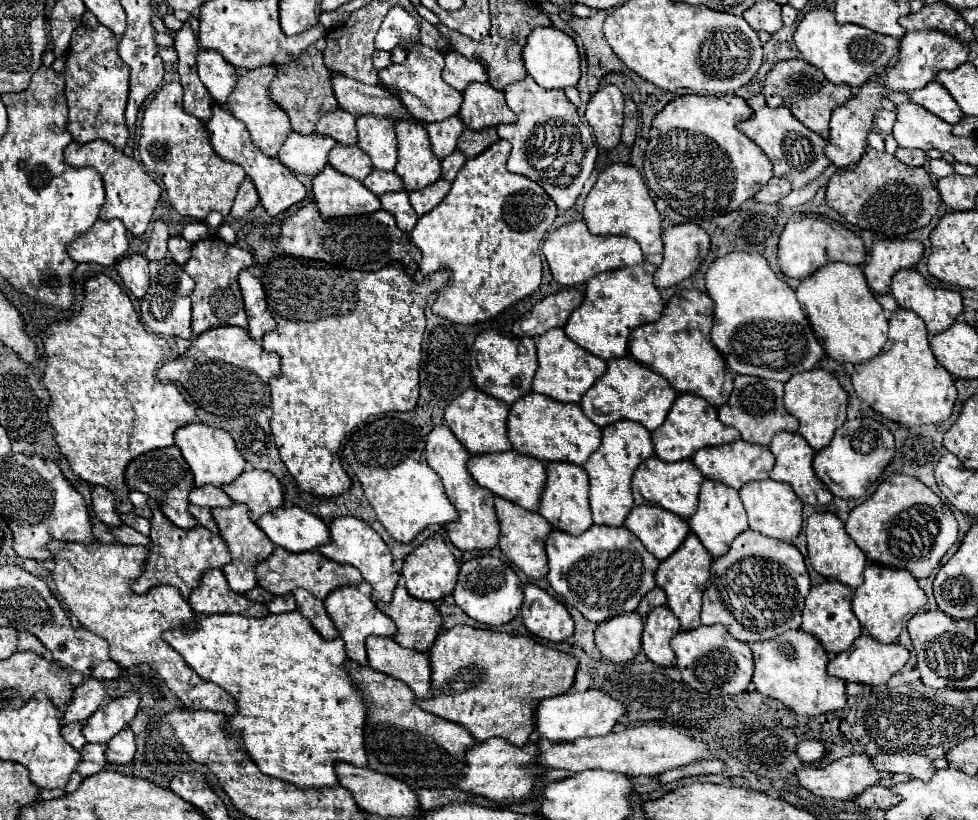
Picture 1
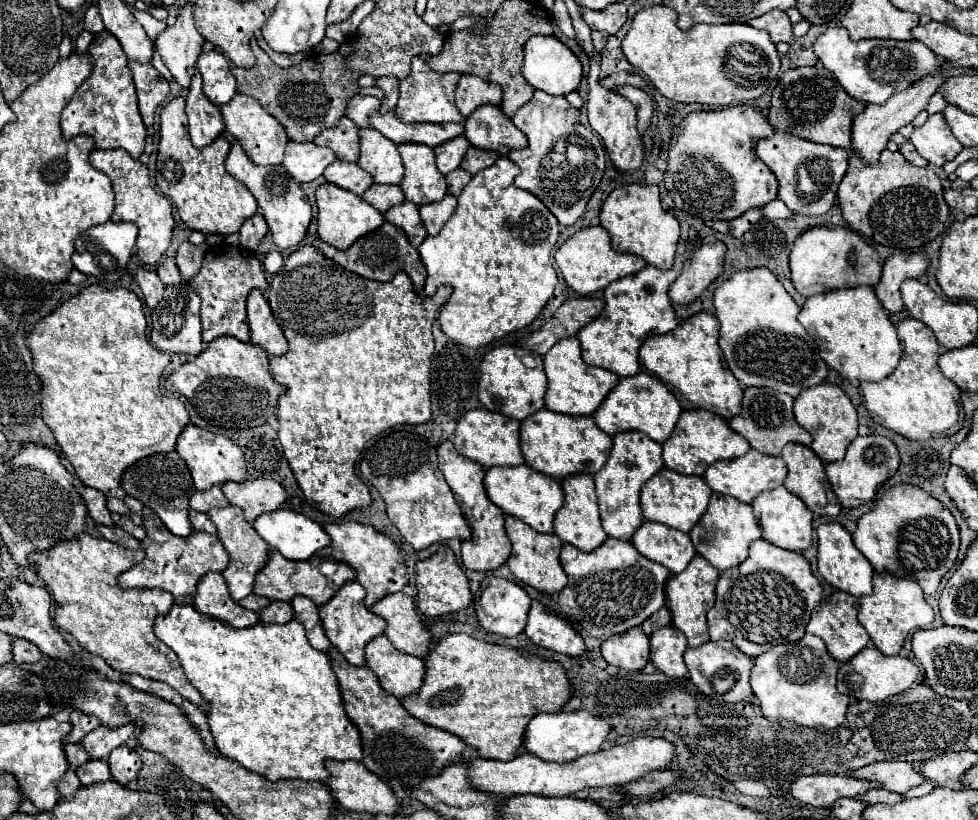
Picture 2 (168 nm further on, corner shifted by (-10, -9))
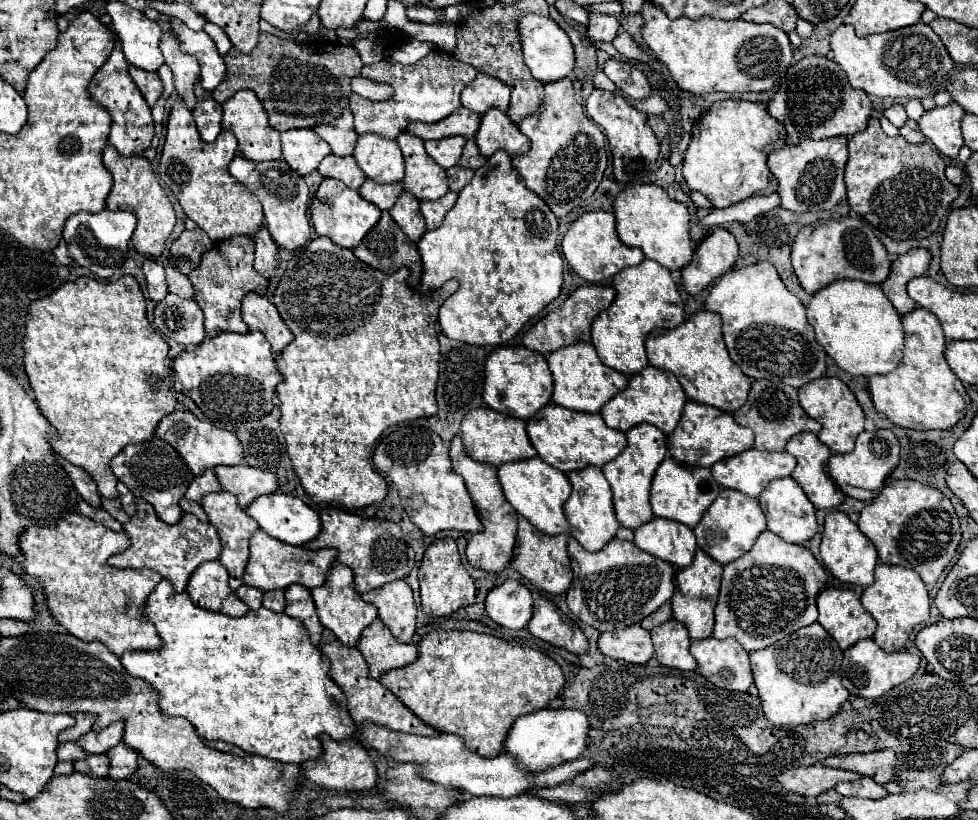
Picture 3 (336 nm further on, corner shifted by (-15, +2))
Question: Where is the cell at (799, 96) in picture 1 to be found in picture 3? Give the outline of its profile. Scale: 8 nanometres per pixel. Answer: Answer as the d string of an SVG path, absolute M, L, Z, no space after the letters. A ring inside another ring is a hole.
M809 55L799 63L791 65L781 81L779 91L771 99L767 111L777 119L791 143L801 143L803 139L829 139L829 137L849 137L867 127L871 115L871 99L867 93L853 89L847 81L845 71L827 57Z

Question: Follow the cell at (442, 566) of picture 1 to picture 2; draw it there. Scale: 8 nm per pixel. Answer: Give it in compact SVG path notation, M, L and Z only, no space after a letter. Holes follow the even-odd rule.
M446 544L440 546L440 550L434 556L418 562L414 566L414 570L416 570L416 588L418 588L418 610L424 616L452 614L452 612L458 612L472 604L472 592L468 586L468 578L462 572L462 568L458 566L450 546L446 546Z

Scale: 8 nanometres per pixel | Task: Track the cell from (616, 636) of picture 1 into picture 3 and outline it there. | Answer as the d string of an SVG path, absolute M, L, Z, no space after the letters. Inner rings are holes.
M631 625L627 629L601 633L601 637L597 639L597 647L603 655L611 659L621 659L635 665L647 663L653 655L651 635L641 625Z

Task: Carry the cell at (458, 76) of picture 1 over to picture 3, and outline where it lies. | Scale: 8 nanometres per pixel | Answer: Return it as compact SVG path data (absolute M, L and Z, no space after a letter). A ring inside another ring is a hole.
M479 73L477 79L471 81L471 85L467 85L467 89L461 93L461 105L479 115L485 115L491 107L507 113L509 89L499 79Z

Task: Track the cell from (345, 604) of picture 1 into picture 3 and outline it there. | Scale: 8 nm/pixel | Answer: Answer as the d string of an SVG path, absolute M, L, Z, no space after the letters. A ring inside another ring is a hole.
M335 563L335 567L329 569L327 583L323 583L321 587L311 589L311 597L315 601L315 607L317 607L317 613L319 613L319 619L321 619L323 627L331 629L339 637L339 641L349 645L349 647L355 647L357 641L359 641L361 631L373 619L377 619L377 609L371 603L365 603L361 599L361 595L353 587L353 573L351 573L351 569L347 569L341 563Z

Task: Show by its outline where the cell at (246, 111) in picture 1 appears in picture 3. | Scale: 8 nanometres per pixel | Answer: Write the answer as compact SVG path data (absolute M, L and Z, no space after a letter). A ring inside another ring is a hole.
M243 89L235 93L227 103L223 103L223 129L231 131L239 141L239 151L249 161L273 161L281 159L281 145L279 145L279 131L269 127L267 113L263 113L263 105L259 105L259 99L255 93Z

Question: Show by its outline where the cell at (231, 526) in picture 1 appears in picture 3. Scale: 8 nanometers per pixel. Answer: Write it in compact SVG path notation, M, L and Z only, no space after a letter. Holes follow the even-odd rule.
M217 491L217 493L207 493L201 501L201 507L203 511L207 513L209 517L209 523L217 529L219 533L219 539L221 539L221 555L219 555L219 561L223 563L223 567L229 571L229 587L235 591L237 587L243 585L241 577L243 577L243 571L245 571L245 565L247 565L247 559L249 559L249 539L253 537L253 533L259 529L255 525L255 521L251 521L251 517L245 515L243 509L239 509L237 501L235 501L235 495L233 493L227 493L227 491Z

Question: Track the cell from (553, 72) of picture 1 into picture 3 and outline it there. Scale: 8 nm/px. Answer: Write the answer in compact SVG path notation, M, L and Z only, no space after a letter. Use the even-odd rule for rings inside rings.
M527 13L519 17L519 35L521 35L521 47L523 47L523 59L525 65L531 69L533 77L541 83L553 83L563 77L569 77L575 67L575 55L573 45L567 37L567 33L551 19L535 13Z

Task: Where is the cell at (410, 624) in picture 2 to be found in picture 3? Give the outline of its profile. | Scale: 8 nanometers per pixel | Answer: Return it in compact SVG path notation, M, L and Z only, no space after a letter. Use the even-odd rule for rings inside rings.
M399 579L379 589L371 589L361 595L363 601L371 603L379 611L379 619L391 629L393 637L401 643L411 643L415 633L417 607L413 601L411 587Z

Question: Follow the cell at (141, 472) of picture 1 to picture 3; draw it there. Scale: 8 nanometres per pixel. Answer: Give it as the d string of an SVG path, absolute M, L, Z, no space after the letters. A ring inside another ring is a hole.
M147 439L137 445L127 445L119 455L111 459L111 469L115 477L131 489L135 497L145 499L153 505L157 517L165 523L175 523L181 517L179 499L187 491L187 485L193 481L193 473L187 469L179 453L161 439Z

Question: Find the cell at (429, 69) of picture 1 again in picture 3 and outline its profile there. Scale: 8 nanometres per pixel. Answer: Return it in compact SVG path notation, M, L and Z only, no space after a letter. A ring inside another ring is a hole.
M437 50L423 57L413 65L399 65L377 61L365 65L361 75L373 83L387 83L393 87L393 95L387 101L367 101L359 95L351 95L349 109L355 115L355 131L357 135L363 133L377 133L383 139L397 139L409 123L437 123L451 115L455 109L461 107L461 91L477 77L477 69L459 61L452 54Z

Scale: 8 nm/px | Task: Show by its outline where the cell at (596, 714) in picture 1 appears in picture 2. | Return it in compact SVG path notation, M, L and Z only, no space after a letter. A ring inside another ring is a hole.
M580 708L574 712L554 712L554 714L536 714L524 734L524 748L542 760L550 762L570 762L588 752L602 750L612 726L602 716L594 716L588 710Z

